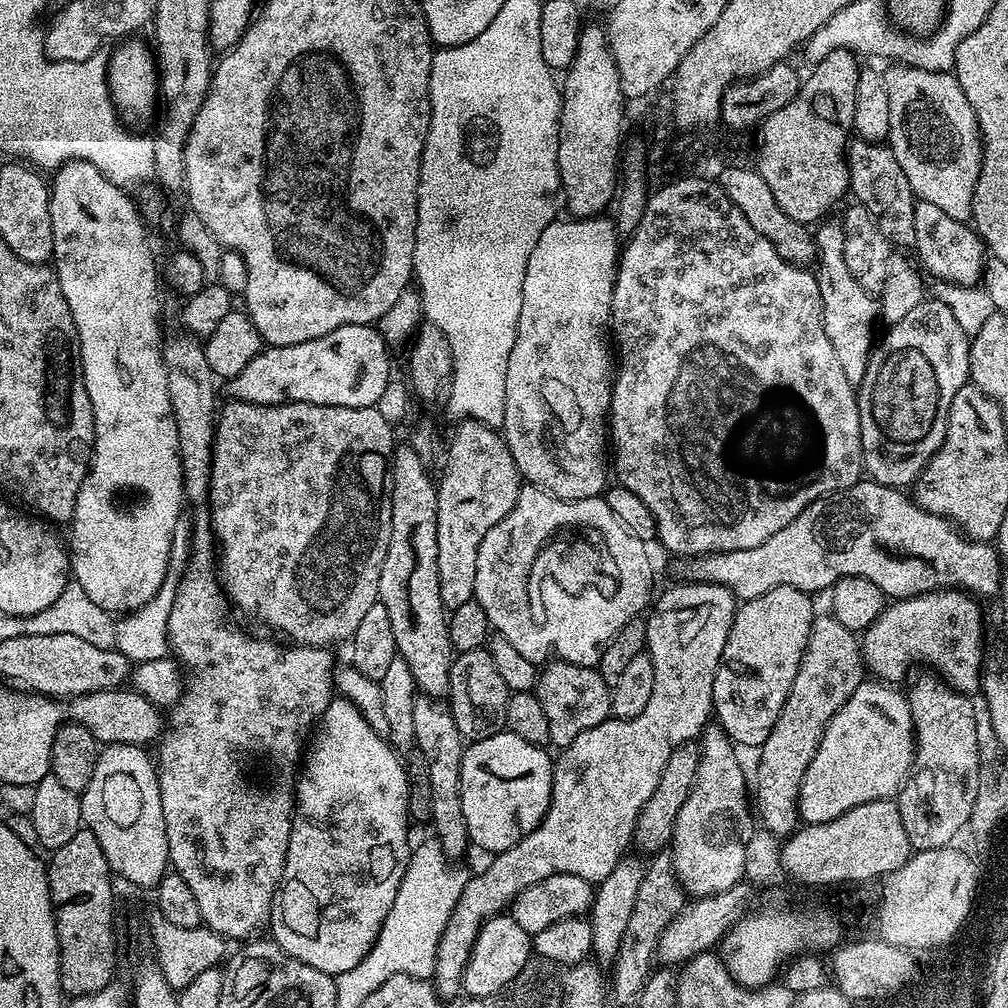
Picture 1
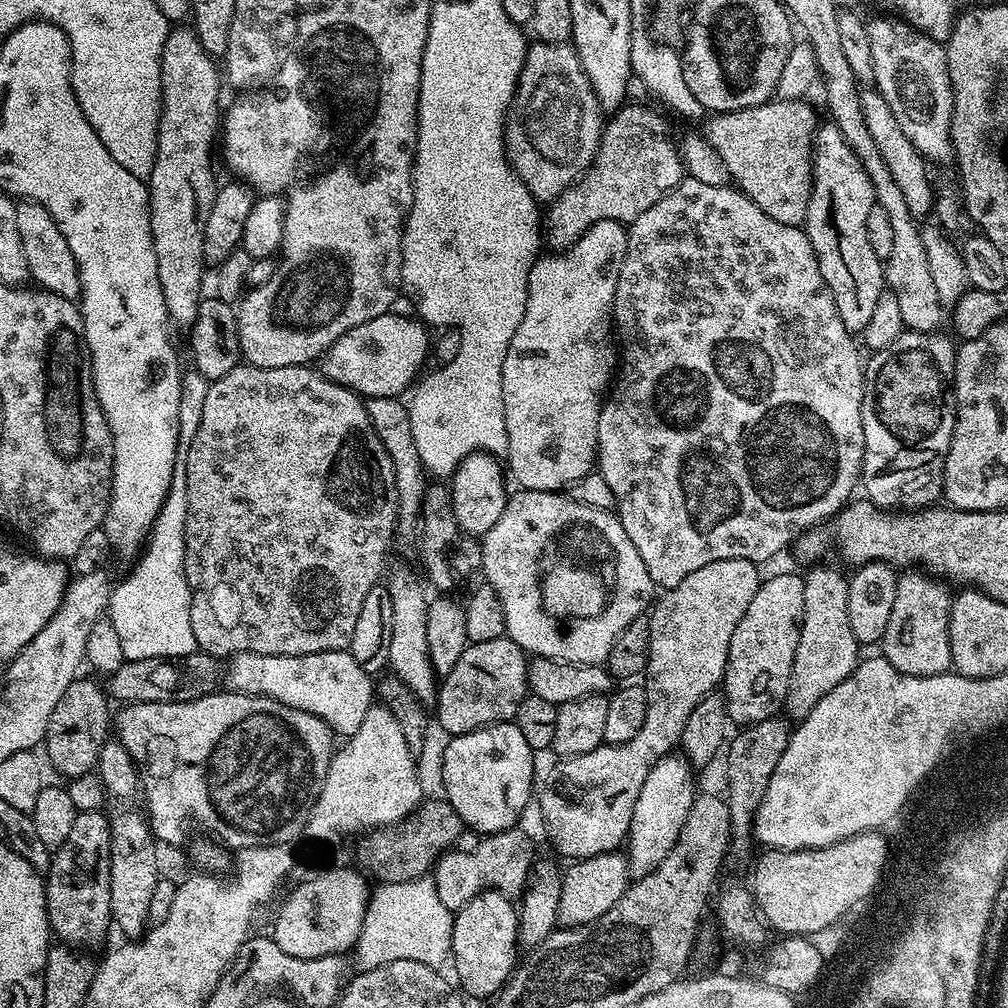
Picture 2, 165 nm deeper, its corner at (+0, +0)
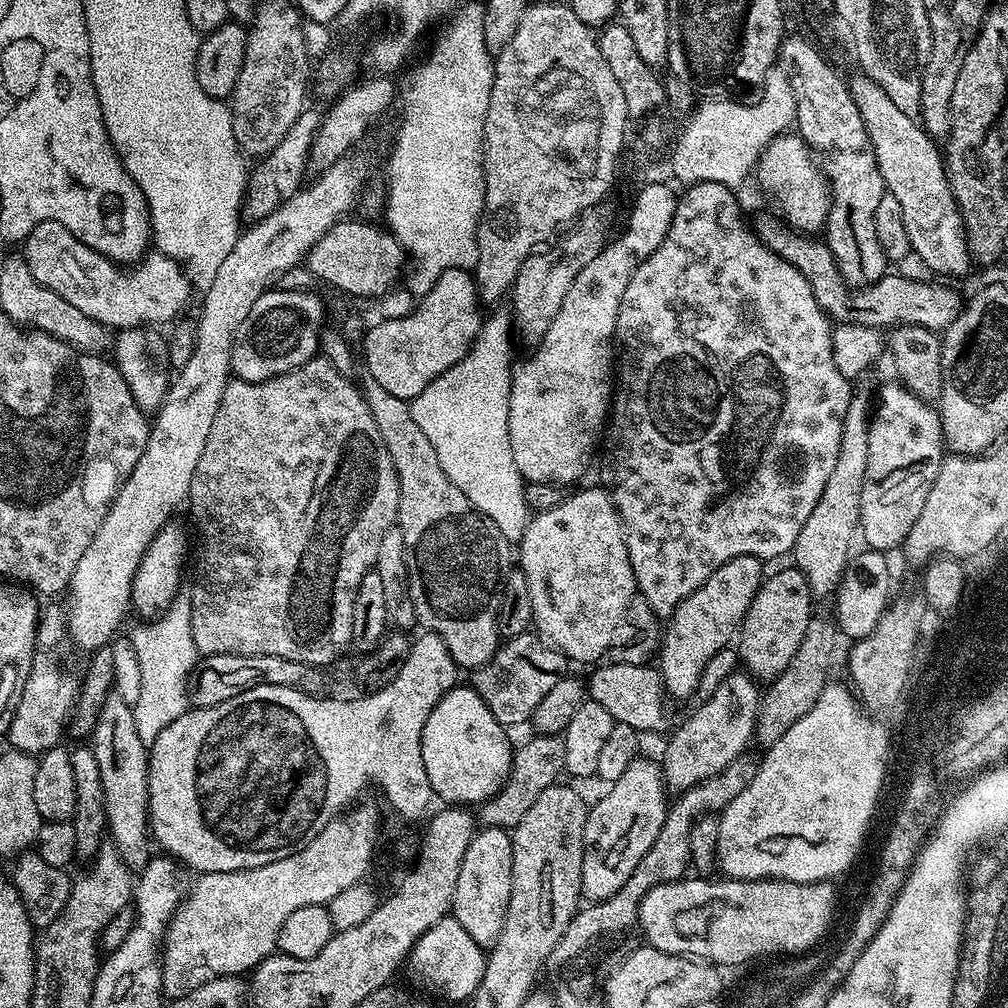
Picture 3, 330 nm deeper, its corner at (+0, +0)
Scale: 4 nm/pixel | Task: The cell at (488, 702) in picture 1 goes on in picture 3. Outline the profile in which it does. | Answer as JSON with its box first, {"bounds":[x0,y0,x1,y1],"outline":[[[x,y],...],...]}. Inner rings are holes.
{"bounds":[471,630,570,726],"outline":[[[529,630],[517,636],[507,637],[496,649],[496,653],[481,668],[475,669],[471,687],[490,706],[490,714],[505,726],[511,724],[527,725],[534,714],[534,706],[542,702],[547,692],[570,672],[567,656],[552,647],[547,640],[535,631]]]}

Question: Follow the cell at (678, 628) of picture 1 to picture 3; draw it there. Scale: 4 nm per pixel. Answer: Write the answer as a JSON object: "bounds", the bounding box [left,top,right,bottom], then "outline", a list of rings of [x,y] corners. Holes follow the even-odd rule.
{"bounds":[658,556,766,700],"outline":[[[739,556],[718,566],[718,570],[714,570],[714,574],[710,574],[710,578],[706,578],[706,582],[667,617],[660,641],[658,667],[660,677],[666,681],[669,697],[677,696],[684,700],[687,696],[696,696],[698,678],[706,662],[710,662],[718,650],[733,643],[740,625],[744,623],[750,602],[766,579],[764,568],[765,565],[756,556]]]}

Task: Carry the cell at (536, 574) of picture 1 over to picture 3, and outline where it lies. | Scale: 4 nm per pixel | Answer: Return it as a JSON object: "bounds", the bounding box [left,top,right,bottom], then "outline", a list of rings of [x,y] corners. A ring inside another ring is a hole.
{"bounds":[518,487,637,665],"outline":[[[603,487],[584,488],[581,492],[565,495],[562,503],[531,517],[518,542],[519,571],[524,573],[530,590],[532,623],[535,631],[569,661],[591,665],[607,653],[616,638],[616,629],[624,619],[626,606],[637,595],[634,570],[624,541],[624,526],[612,504],[612,497]]]}

